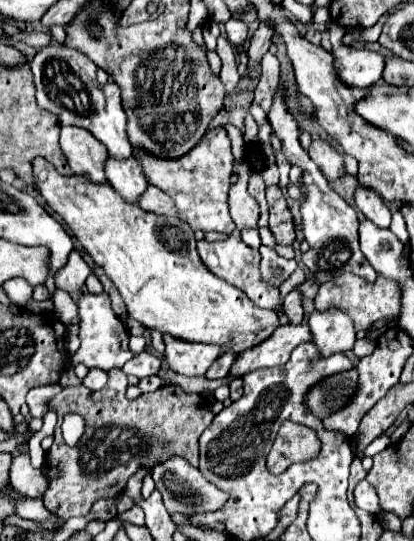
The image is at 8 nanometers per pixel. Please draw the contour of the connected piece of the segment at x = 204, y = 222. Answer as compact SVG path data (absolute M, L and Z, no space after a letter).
M215 127L207 131L201 137L199 145L191 149L191 153L185 153L175 161L165 161L163 157L147 157L147 153L135 151L133 157L141 163L147 181L163 189L175 201L175 211L179 219L189 223L193 231L203 229L203 231L221 231L229 235L235 229L227 209L227 191L231 187L229 177L233 171L235 157L231 153L231 141L227 137L225 127Z

